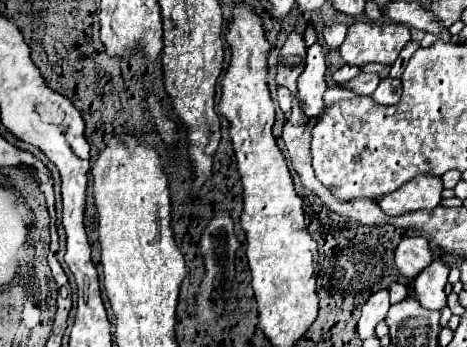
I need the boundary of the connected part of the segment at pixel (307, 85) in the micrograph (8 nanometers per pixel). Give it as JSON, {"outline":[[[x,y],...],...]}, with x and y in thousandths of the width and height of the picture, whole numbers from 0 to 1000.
{"outline":[[[677,118],[668,135],[660,135],[660,164],[655,164],[655,199],[638,228],[638,285],[642,308],[660,337],[685,337],[694,326],[698,297],[694,297],[694,268],[702,256],[698,245],[698,159],[690,130]]]}

